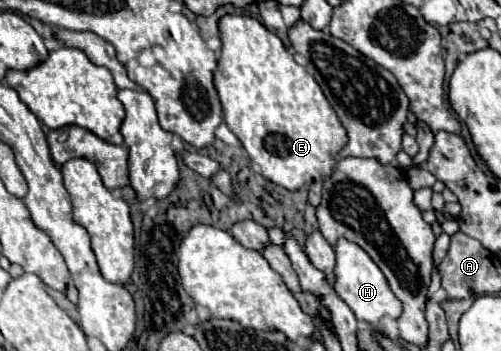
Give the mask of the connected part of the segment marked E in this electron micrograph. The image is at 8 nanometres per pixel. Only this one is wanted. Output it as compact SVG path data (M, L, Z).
M224 16L220 20L220 38L222 52L214 72L214 84L222 102L224 122L238 136L252 162L258 164L260 174L286 190L300 190L306 184L330 178L336 156L346 144L348 136L318 82L304 66L296 64L282 40L252 16Z

